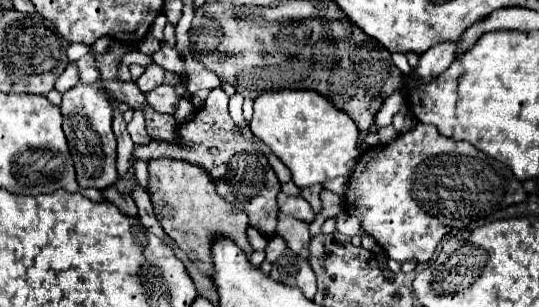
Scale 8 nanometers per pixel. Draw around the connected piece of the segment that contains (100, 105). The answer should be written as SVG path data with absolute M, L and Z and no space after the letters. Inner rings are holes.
M79 83L67 93L63 93L61 113L63 113L63 129L67 135L69 149L71 149L71 157L75 161L79 187L81 189L111 187L117 181L119 173L117 173L117 141L111 131L113 109L107 97L95 85Z

